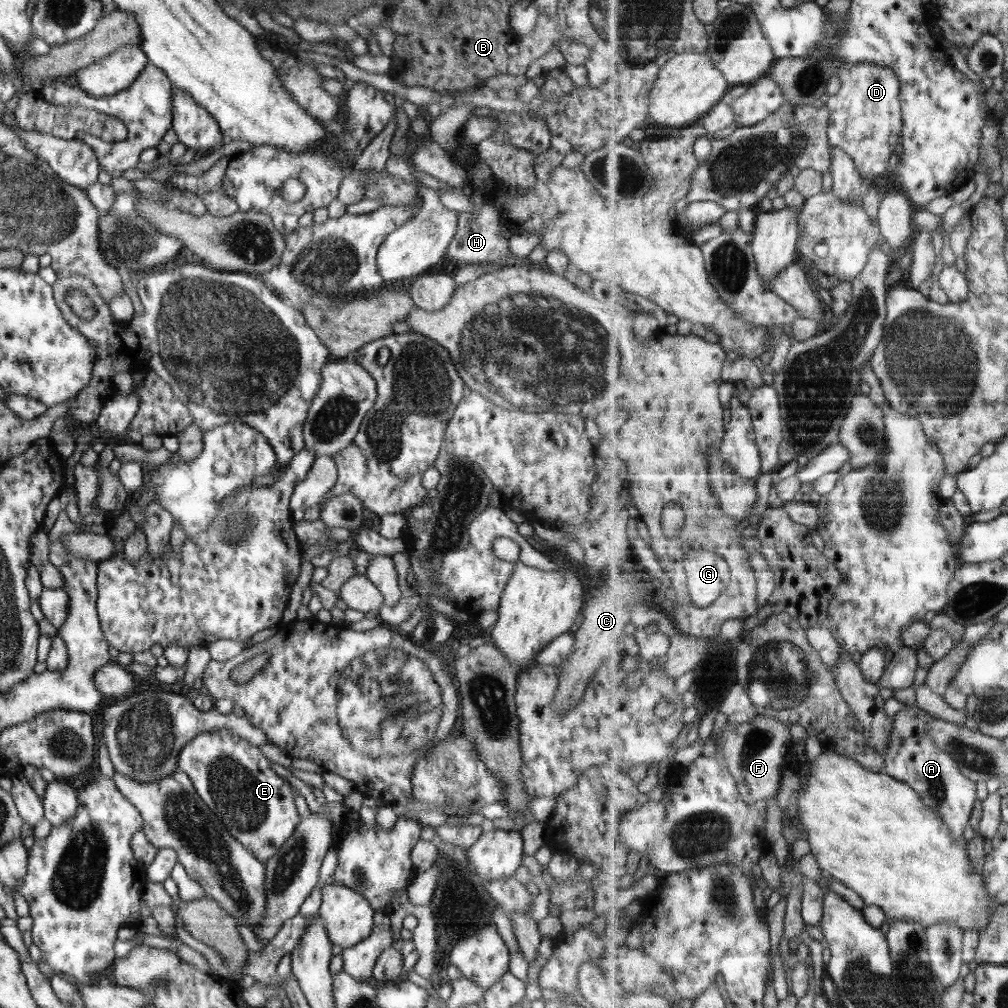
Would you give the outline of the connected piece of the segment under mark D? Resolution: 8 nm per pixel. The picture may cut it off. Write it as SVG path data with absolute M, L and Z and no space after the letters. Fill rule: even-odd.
M849 62L839 68L838 76L844 81L844 86L838 94L832 94L828 104L832 108L832 124L830 127L831 142L848 151L856 162L862 174L873 180L890 171L890 158L898 150L898 144L903 142L905 135L905 108L902 106L902 79L894 68L876 64L876 62Z

